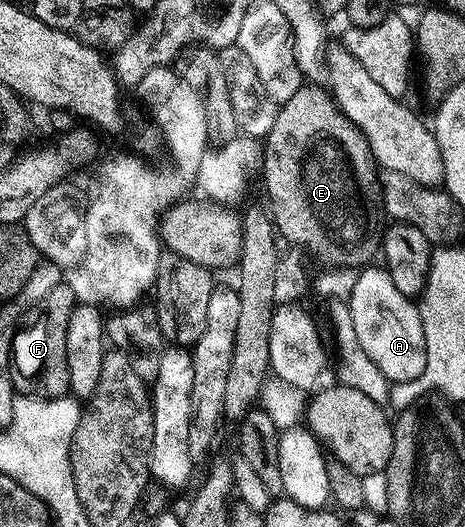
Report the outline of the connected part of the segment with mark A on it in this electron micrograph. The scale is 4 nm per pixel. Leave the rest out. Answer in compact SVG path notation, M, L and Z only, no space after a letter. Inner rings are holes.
M358 285L353 287L352 294L348 293L346 298L362 350L377 364L382 375L392 383L418 379L426 367L426 339L417 302L411 298L401 298L400 311L380 313L379 297L362 291Z

